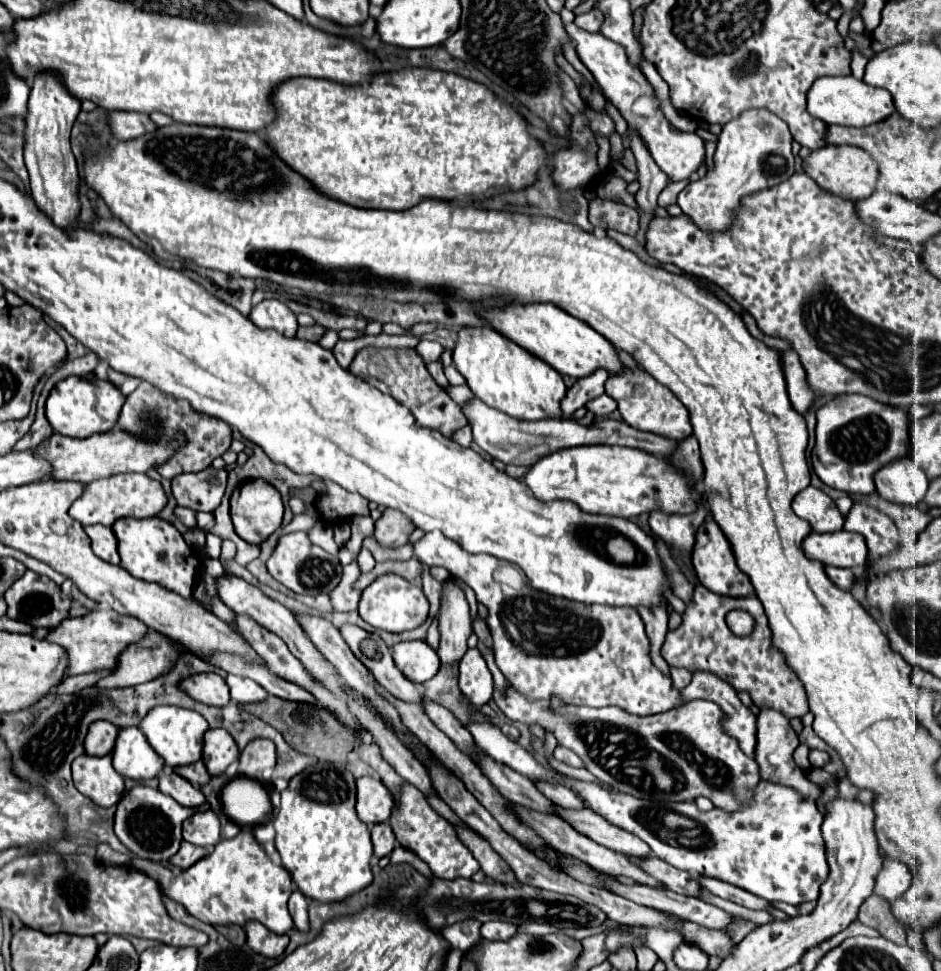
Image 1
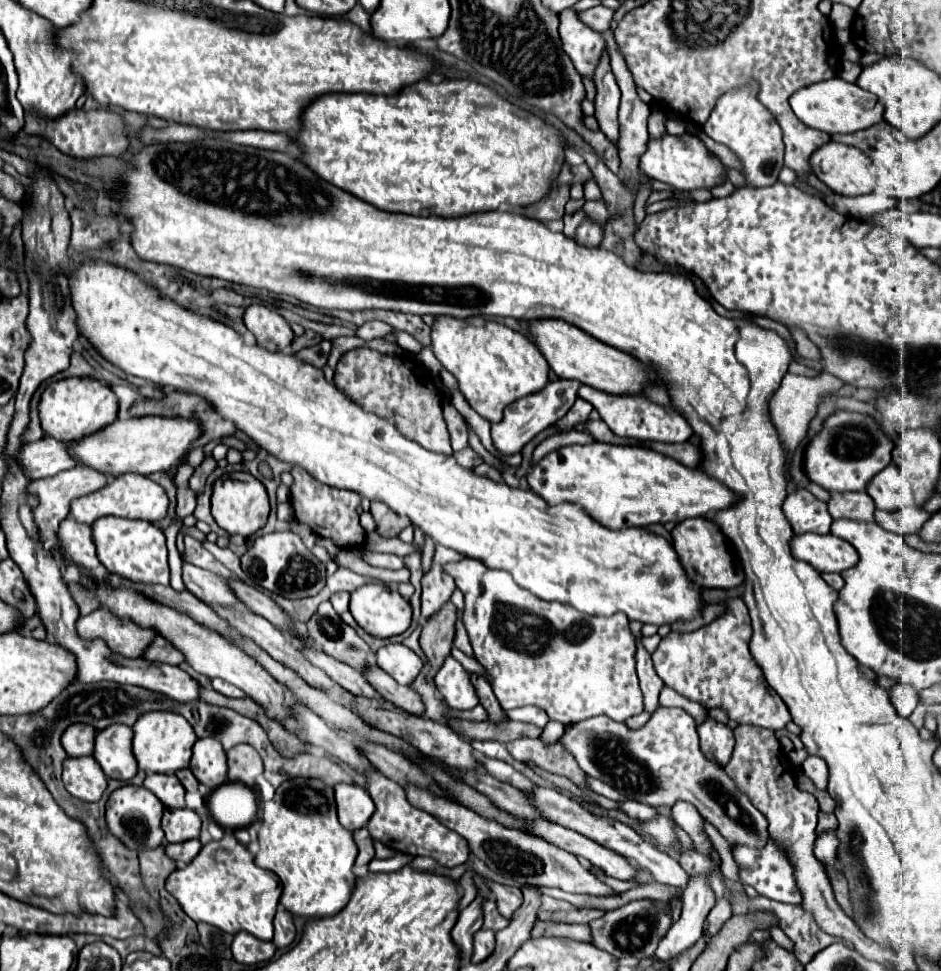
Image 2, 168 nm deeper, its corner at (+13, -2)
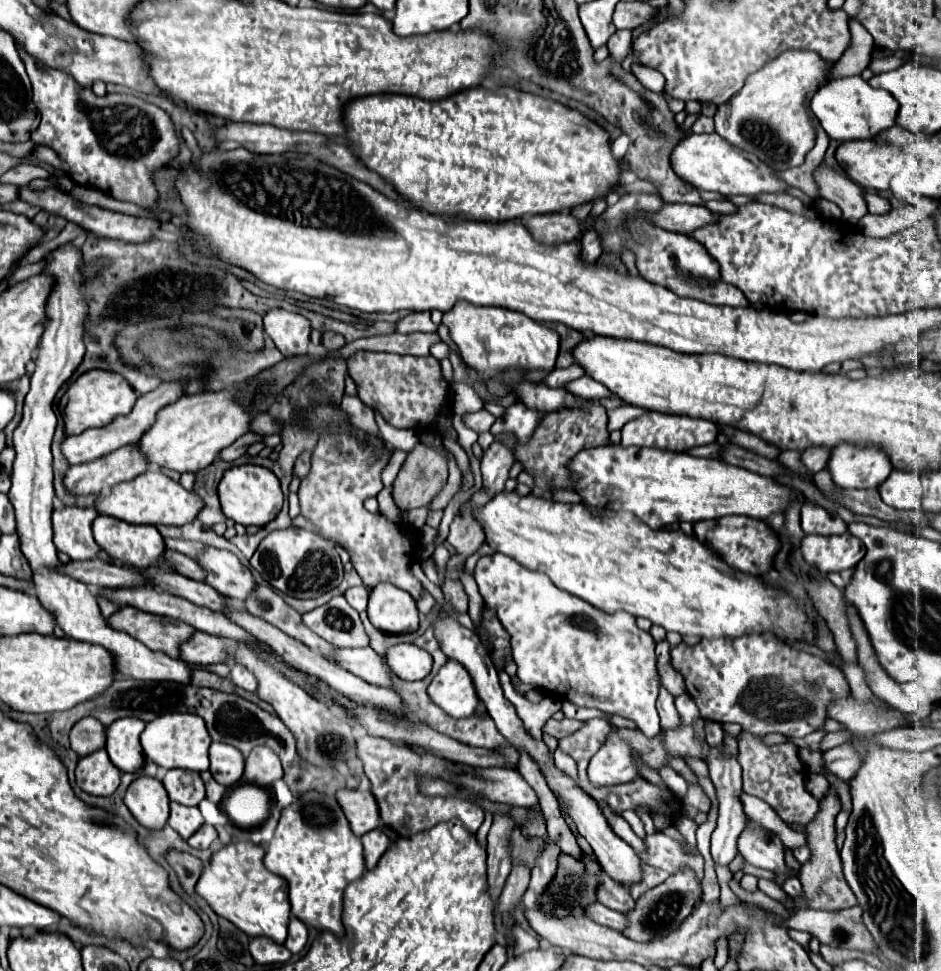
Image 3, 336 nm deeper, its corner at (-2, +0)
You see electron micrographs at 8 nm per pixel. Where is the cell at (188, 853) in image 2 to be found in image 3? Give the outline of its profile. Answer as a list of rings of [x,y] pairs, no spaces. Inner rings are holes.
[[[204,824],[196,834],[192,834],[192,838],[188,838],[188,844],[192,848],[208,848],[216,838],[218,838],[216,828],[210,824]]]

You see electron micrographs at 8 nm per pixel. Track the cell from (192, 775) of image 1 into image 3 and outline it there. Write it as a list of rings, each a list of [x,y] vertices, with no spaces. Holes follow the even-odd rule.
[[[206,770],[206,772],[202,772],[202,780],[204,780],[204,784],[206,784],[206,798],[208,798],[210,802],[218,804],[218,802],[224,798],[226,788],[224,788],[224,786],[220,786],[220,784],[212,778],[212,774],[210,774],[208,770]]]

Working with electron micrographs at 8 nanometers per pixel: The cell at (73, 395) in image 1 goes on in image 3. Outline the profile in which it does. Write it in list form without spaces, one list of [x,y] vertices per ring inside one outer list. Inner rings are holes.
[[[88,370],[84,372],[76,382],[70,384],[70,388],[66,390],[64,398],[62,398],[62,416],[64,416],[64,424],[66,424],[66,432],[68,434],[80,434],[88,428],[102,428],[106,424],[110,424],[116,416],[124,416],[132,410],[136,402],[136,392],[132,390],[132,386],[128,384],[128,380],[112,370]]]

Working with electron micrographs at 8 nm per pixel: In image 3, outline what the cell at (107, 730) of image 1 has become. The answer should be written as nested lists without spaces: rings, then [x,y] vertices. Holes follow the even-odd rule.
[[[82,718],[70,730],[70,744],[78,756],[88,756],[94,750],[104,748],[106,728],[96,718]]]

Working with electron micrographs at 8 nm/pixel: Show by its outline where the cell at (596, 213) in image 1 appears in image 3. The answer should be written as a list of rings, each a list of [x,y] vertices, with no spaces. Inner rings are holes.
[[[586,230],[582,240],[580,240],[580,246],[584,250],[584,262],[596,262],[598,256],[602,254],[602,248],[600,248],[600,238],[596,234],[596,230]]]

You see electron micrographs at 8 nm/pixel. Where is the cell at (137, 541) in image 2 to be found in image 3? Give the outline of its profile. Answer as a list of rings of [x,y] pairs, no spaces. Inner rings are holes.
[[[98,514],[96,516],[96,522],[92,522],[92,532],[94,532],[94,538],[98,542],[98,546],[102,550],[106,550],[114,560],[120,560],[122,564],[126,566],[134,566],[134,568],[148,568],[148,566],[166,566],[170,568],[162,554],[166,552],[166,544],[164,544],[164,538],[160,536],[160,532],[156,530],[156,526],[148,526],[148,524],[128,524],[124,520],[118,520],[118,518],[112,518],[112,516],[104,516],[104,514]]]

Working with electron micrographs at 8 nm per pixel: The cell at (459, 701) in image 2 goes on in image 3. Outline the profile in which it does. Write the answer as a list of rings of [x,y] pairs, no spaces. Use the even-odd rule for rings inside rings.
[[[448,660],[428,686],[430,700],[452,718],[468,718],[476,710],[478,694],[462,664]]]

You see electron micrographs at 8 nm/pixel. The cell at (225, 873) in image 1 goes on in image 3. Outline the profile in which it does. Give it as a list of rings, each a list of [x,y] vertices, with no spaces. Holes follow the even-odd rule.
[[[232,842],[220,848],[204,868],[196,892],[212,906],[212,910],[238,926],[244,934],[256,938],[266,936],[276,944],[284,944],[290,922],[288,884],[284,878],[268,872],[262,864],[264,850],[252,842]]]

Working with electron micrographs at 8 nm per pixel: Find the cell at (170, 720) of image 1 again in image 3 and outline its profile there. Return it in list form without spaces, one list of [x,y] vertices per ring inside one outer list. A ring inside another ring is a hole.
[[[164,714],[156,720],[146,724],[146,730],[140,734],[140,744],[144,748],[144,754],[154,764],[170,770],[170,768],[182,768],[182,770],[194,770],[204,772],[208,770],[208,748],[212,744],[210,734],[204,726],[204,720],[196,714]]]

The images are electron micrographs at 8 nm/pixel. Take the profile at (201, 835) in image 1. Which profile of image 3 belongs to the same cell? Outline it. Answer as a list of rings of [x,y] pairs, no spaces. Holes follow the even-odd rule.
[[[170,802],[168,824],[186,840],[204,824],[204,818],[198,808],[186,808],[180,806],[178,802]]]

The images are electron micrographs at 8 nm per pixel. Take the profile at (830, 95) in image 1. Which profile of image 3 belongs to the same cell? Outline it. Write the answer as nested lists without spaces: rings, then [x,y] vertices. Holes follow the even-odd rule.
[[[848,76],[848,78],[834,78],[820,86],[812,100],[810,108],[814,116],[820,120],[820,126],[826,130],[828,138],[832,140],[868,140],[876,138],[880,132],[892,128],[896,124],[898,102],[886,90],[872,88],[862,76]]]

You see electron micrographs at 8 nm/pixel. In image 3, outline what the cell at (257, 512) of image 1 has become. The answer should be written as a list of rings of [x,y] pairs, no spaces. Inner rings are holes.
[[[242,464],[242,466],[228,468],[222,474],[222,480],[218,484],[218,498],[226,518],[232,518],[234,522],[244,526],[250,526],[250,524],[266,526],[270,520],[276,518],[284,500],[280,490],[280,480],[276,478],[276,474],[256,464]]]

